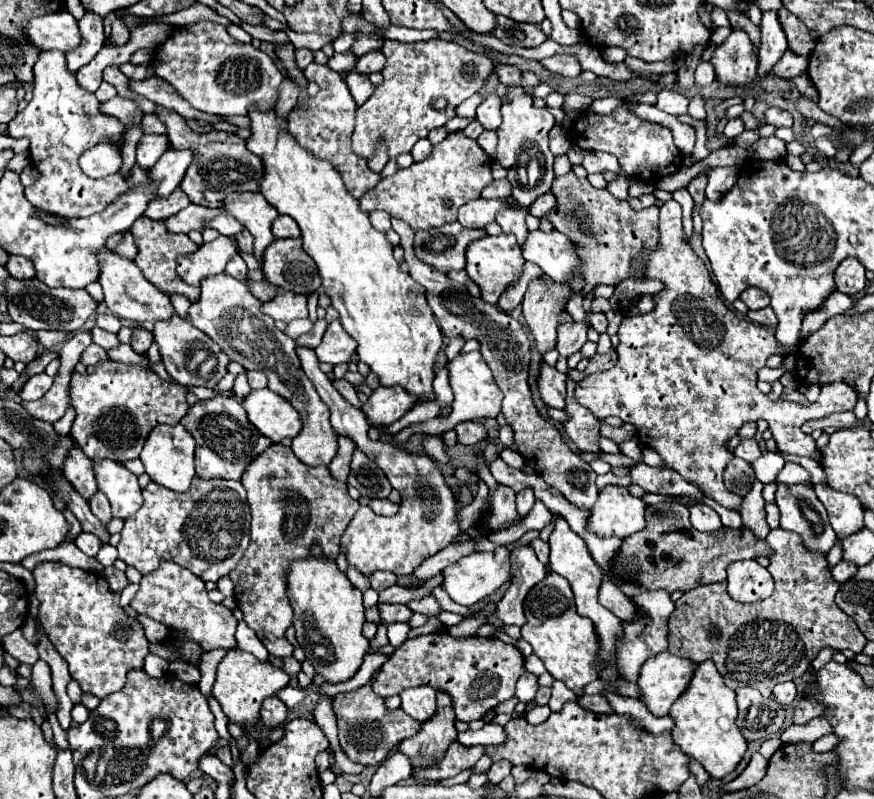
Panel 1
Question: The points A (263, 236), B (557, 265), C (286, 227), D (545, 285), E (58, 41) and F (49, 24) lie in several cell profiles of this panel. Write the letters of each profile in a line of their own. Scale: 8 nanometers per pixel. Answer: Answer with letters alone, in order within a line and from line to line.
A
B
C
D
E F

